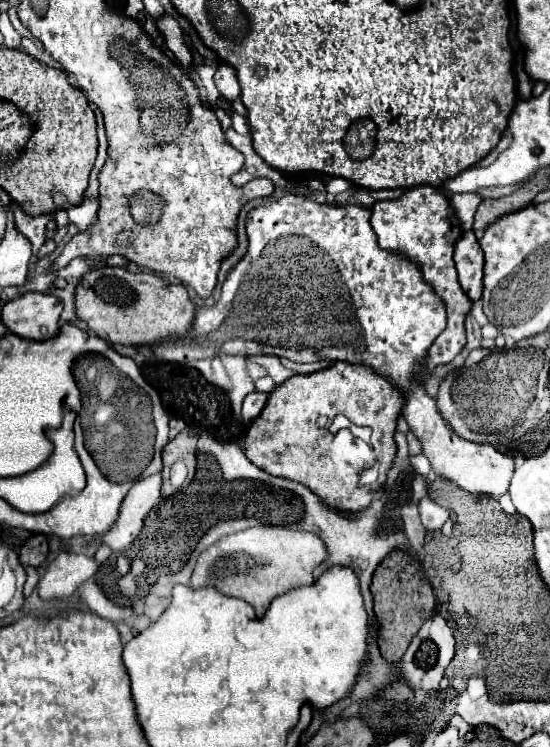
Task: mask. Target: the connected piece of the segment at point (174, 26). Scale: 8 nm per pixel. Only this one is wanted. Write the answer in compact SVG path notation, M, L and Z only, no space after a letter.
M163 14L161 18L155 20L155 24L157 24L159 32L163 34L167 48L181 60L181 64L185 64L185 66L193 66L191 52L189 52L185 40L183 40L183 32L181 32L177 20L175 20L173 16L169 16L169 14Z

